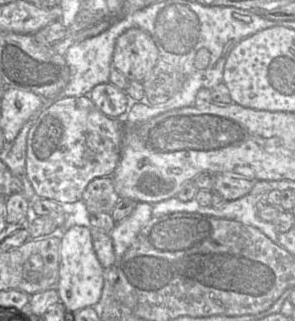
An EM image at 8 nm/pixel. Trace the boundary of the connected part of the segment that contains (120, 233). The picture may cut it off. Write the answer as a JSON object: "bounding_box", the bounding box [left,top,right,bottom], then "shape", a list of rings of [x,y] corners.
{"bounding_box":[110,202,153,261],"shape":[[[137,202],[132,213],[124,220],[117,222],[110,233],[113,242],[115,260],[120,261],[139,231],[152,218],[153,204]]]}

